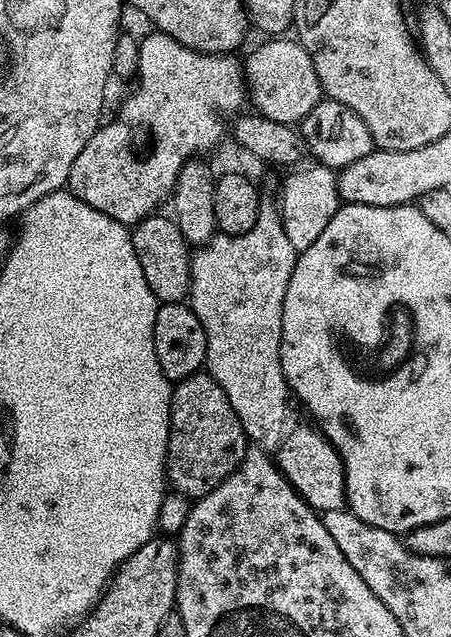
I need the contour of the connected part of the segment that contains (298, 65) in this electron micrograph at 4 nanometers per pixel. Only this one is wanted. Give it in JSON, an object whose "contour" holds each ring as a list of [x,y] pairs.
{"contour":[[[275,36],[270,40],[263,40],[263,43],[252,52],[251,63],[246,63],[245,66],[245,90],[249,95],[250,105],[252,102],[256,106],[254,109],[262,117],[288,124],[302,122],[305,115],[313,112],[313,108],[324,97],[323,85],[319,83],[317,68],[313,68],[309,52],[305,52],[302,44],[291,36]]]}

